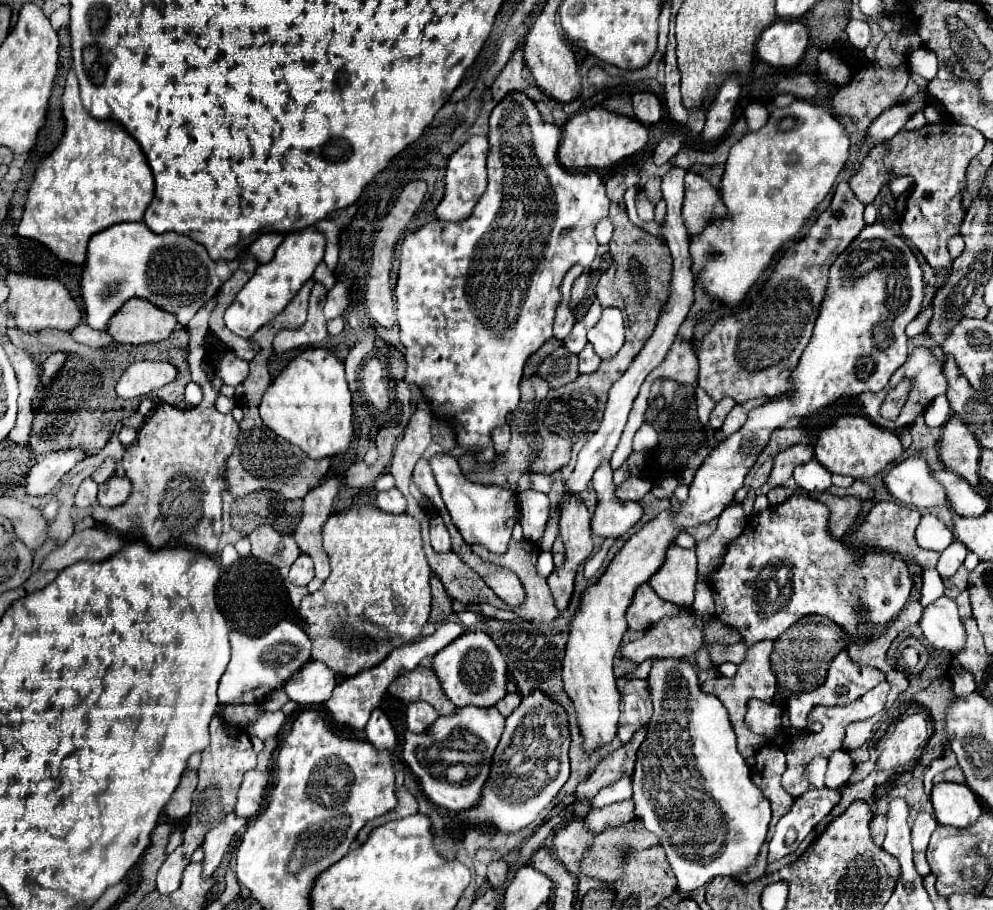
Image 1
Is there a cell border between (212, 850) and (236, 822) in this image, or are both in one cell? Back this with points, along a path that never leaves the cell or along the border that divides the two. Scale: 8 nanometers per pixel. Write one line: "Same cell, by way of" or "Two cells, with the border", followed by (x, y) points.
Same cell, by way of (224, 835)

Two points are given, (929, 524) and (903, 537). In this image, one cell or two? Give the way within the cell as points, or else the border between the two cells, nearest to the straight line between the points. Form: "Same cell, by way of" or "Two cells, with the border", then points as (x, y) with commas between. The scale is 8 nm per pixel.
Two cells, with the border (922, 511), (920, 522), (918, 523), (918, 526), (915, 530), (916, 543), (922, 549), (927, 549), (928, 551), (940, 553)

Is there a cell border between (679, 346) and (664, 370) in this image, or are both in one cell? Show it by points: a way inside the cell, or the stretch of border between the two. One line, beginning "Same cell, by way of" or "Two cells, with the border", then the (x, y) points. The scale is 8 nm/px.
Same cell, by way of (675, 358)

